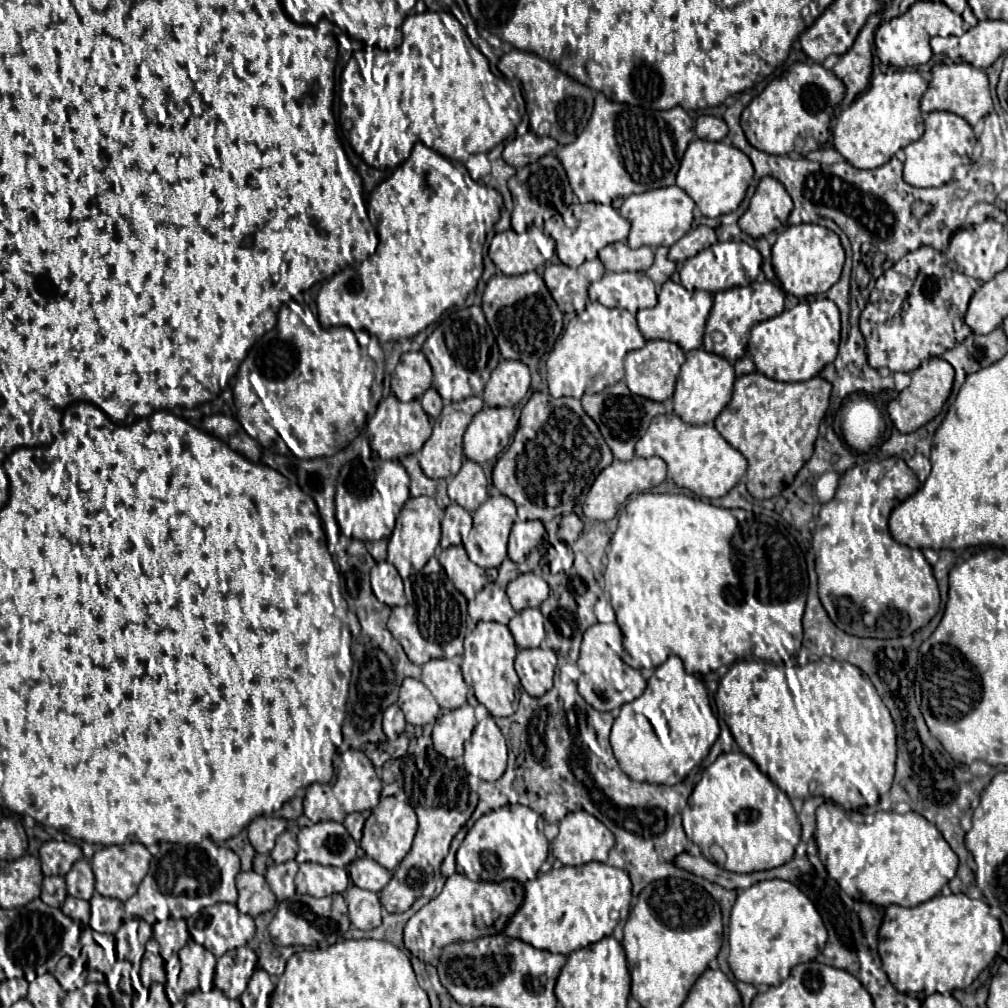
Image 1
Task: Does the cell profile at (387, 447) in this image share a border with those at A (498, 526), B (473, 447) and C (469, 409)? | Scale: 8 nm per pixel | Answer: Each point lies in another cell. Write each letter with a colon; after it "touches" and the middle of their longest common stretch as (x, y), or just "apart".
A: apart
B: apart
C: touches (427, 439)

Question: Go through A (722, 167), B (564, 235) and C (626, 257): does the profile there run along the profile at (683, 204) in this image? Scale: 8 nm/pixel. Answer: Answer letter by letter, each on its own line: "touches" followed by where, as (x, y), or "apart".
A: touches (687, 194)
B: touches (627, 220)
C: touches (639, 246)

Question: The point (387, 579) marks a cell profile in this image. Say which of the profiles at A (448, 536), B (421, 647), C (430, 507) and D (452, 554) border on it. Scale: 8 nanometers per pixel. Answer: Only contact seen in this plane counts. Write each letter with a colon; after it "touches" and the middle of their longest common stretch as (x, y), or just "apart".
A: apart
B: touches (404, 597)
C: touches (395, 568)
D: apart

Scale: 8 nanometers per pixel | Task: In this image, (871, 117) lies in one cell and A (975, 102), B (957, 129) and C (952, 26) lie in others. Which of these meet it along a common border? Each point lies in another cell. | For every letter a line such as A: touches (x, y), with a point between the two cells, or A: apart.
A: touches (921, 99)
B: touches (921, 135)
C: touches (900, 68)

